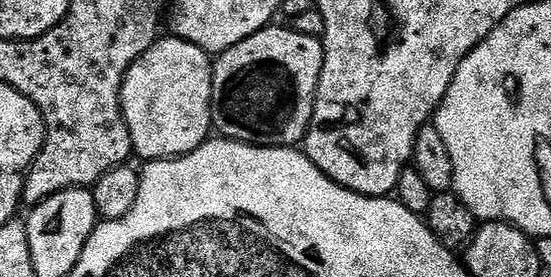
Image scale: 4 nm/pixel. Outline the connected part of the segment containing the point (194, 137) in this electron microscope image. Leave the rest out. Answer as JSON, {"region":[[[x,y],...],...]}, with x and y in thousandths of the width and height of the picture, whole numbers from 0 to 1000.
{"region":[[[319,134],[287,137],[285,152],[274,159],[252,209],[230,249],[227,289],[220,310],[220,401],[227,415],[227,433],[234,455],[234,491],[241,513],[241,542],[252,563],[258,560],[258,578],[283,581],[289,574],[310,574],[330,560],[343,560],[354,538],[361,538],[365,520],[381,498],[383,462],[387,455],[387,412],[383,408],[383,321],[387,318],[387,235],[388,217],[379,188],[370,184],[365,170],[347,162],[339,148]]]}

